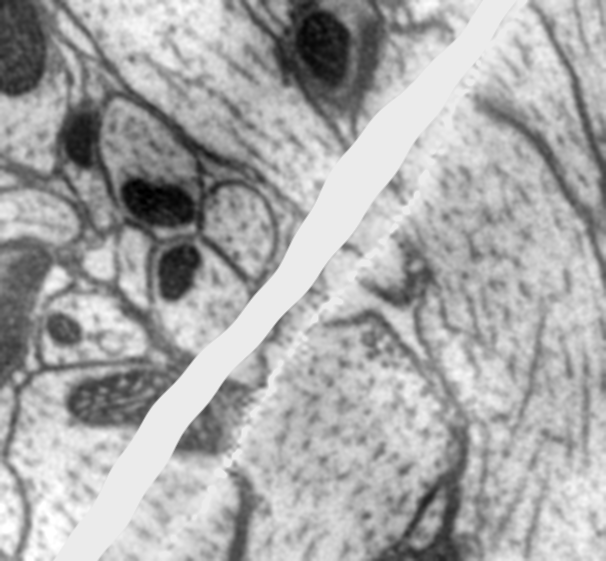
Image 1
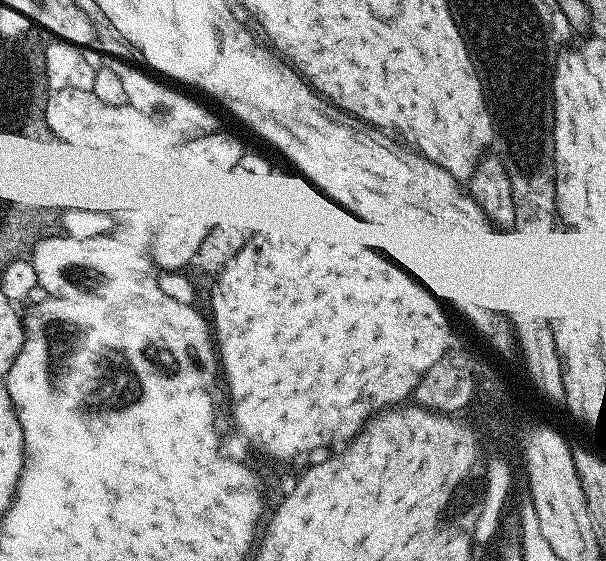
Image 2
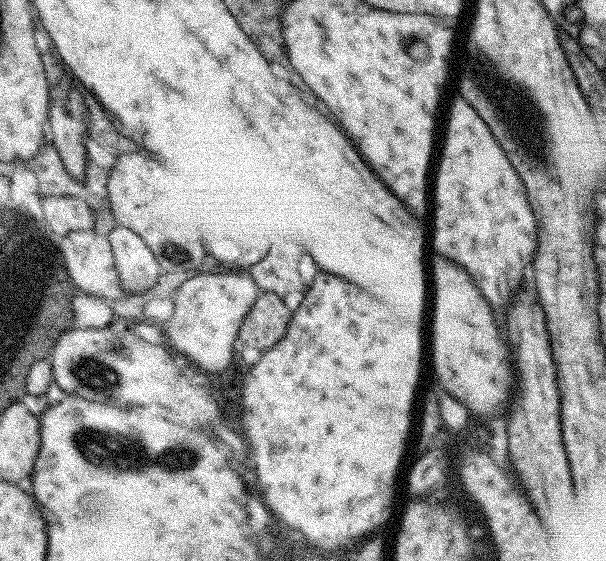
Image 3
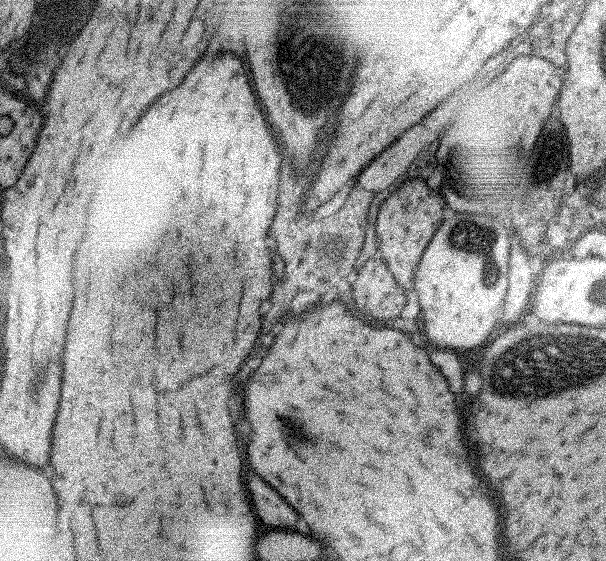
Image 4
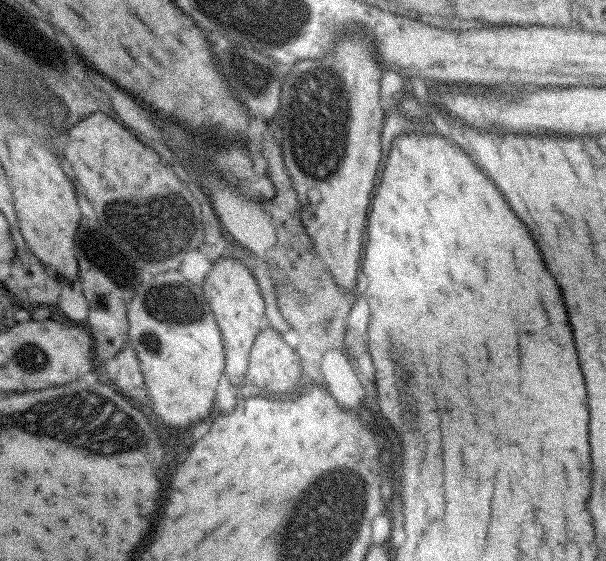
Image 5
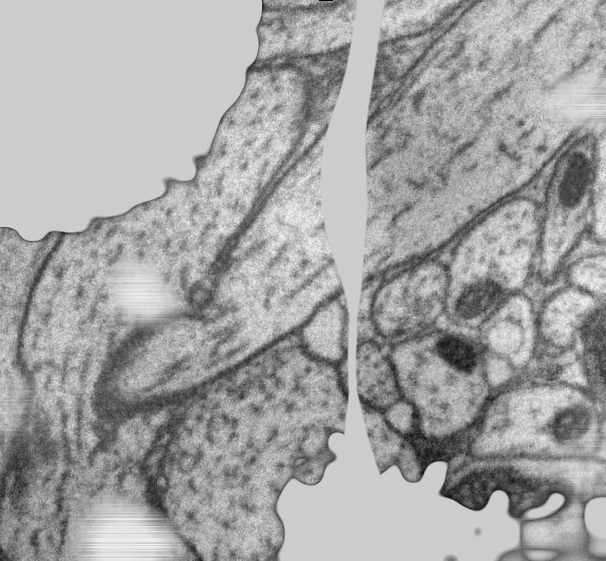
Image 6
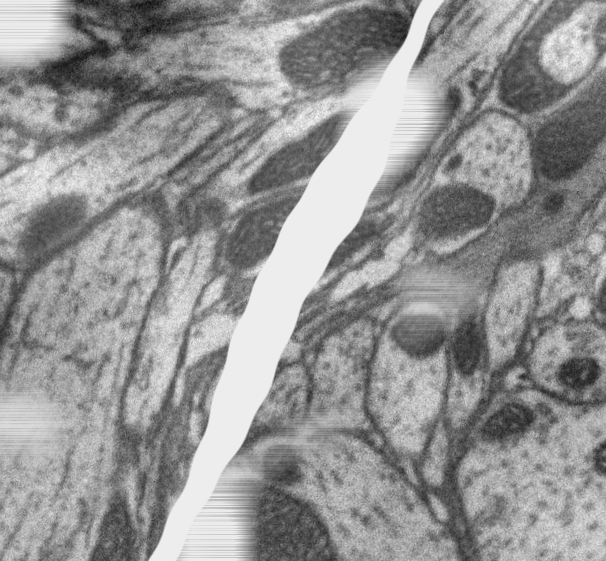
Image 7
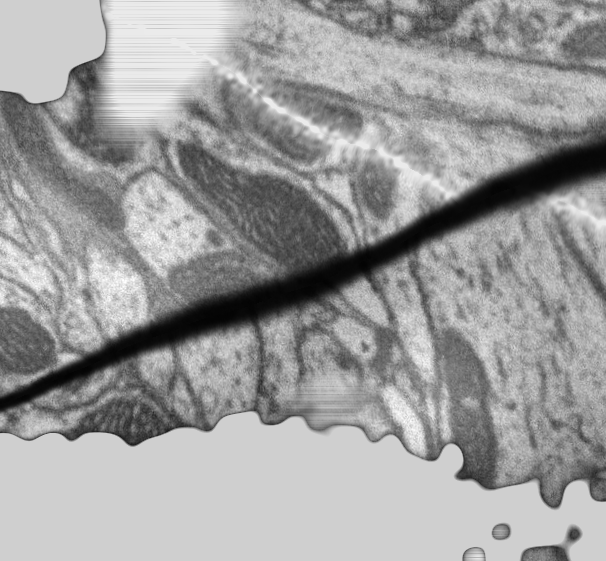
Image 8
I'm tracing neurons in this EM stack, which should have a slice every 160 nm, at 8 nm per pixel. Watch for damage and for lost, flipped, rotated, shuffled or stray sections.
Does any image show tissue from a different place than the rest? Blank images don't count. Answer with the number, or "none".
none

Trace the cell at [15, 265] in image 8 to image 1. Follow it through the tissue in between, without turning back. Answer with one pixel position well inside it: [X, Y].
[9, 217]

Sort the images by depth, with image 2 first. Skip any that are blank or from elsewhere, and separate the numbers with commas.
2, 3, 6, 1, 4, 5, 8, 7

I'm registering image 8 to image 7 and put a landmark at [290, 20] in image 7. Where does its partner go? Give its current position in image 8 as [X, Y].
[337, 93]

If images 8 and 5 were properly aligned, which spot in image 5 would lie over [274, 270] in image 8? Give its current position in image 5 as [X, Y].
[204, 207]

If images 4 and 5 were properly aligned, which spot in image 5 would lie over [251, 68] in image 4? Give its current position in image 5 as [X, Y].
[383, 116]

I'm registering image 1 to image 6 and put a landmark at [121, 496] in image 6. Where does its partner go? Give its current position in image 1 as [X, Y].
[518, 453]

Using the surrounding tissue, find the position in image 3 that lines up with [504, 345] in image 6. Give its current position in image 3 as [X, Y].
[134, 294]

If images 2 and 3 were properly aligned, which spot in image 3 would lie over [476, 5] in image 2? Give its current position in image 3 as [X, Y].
[481, 69]

